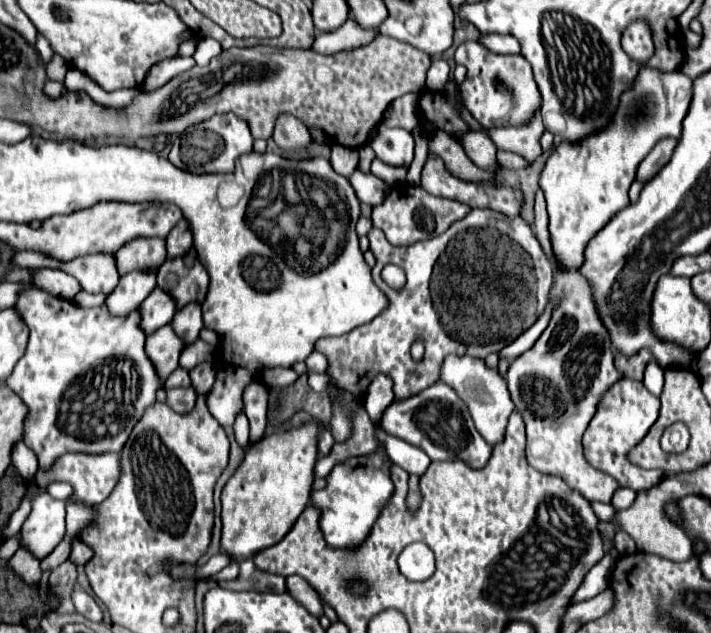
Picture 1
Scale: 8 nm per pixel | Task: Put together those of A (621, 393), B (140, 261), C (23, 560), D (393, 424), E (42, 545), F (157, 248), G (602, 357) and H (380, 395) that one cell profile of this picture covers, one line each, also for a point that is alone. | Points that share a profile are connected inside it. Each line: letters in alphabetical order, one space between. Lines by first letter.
A
B F
C
D
E
G
H

